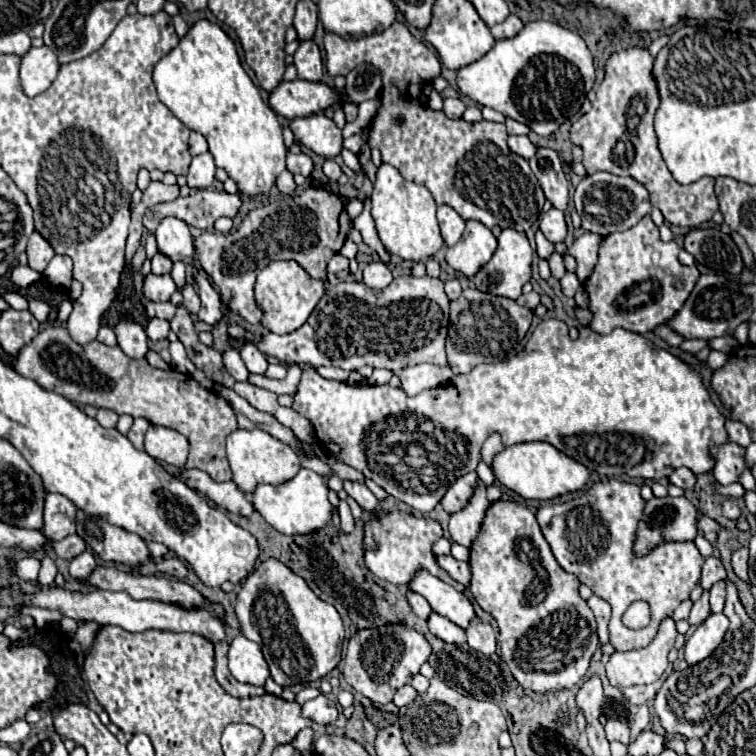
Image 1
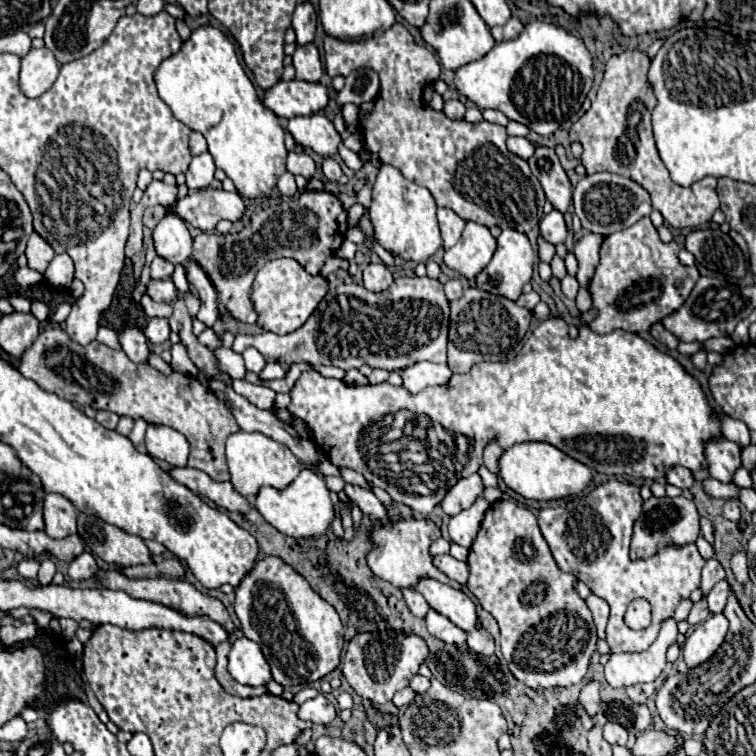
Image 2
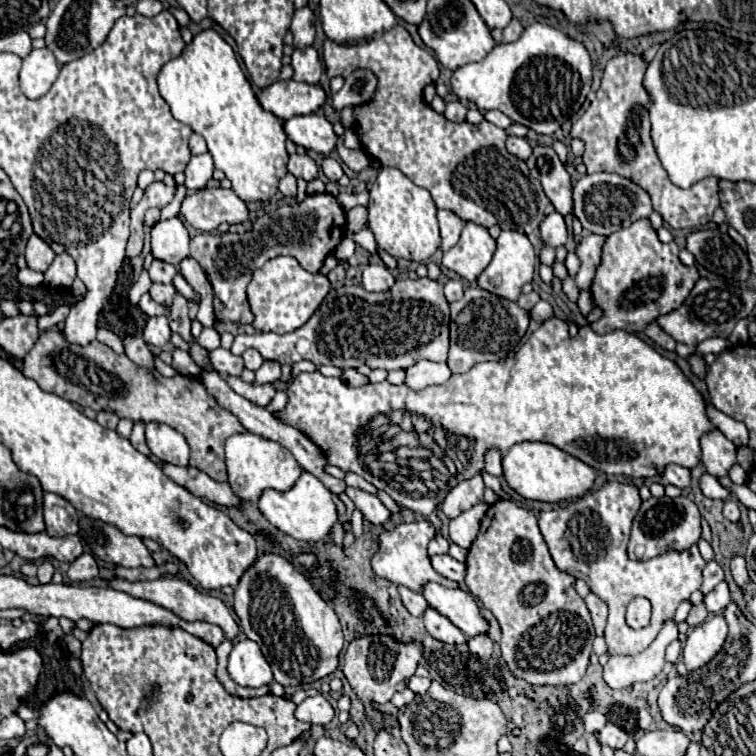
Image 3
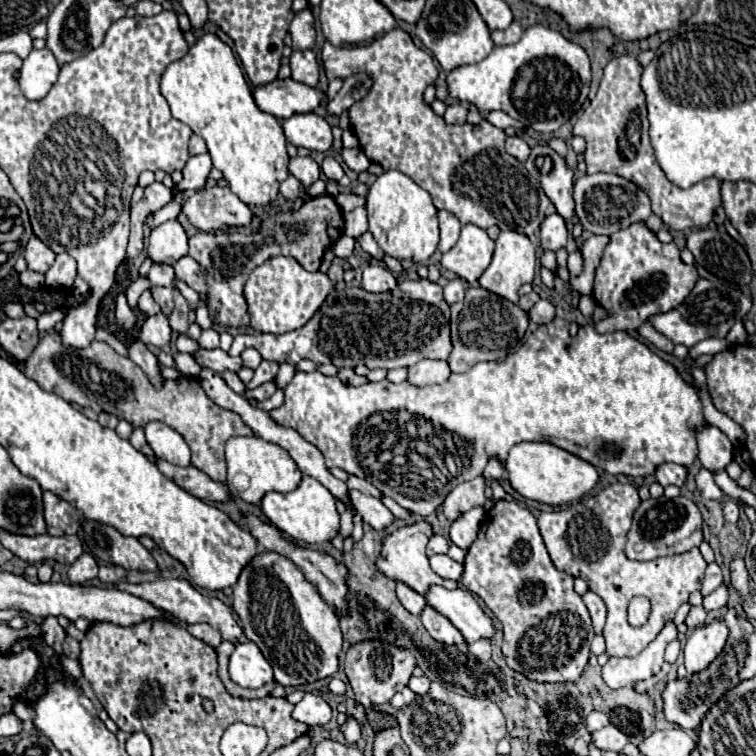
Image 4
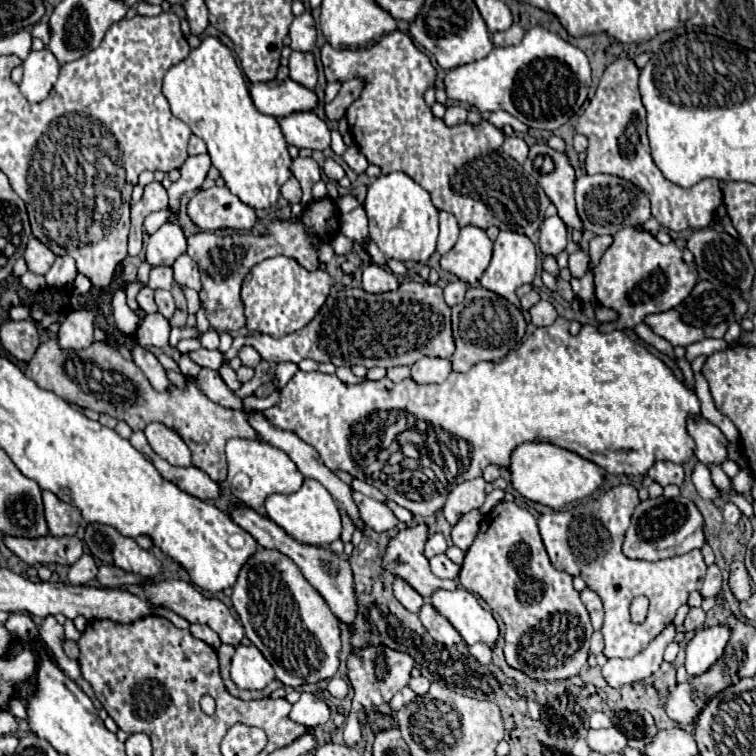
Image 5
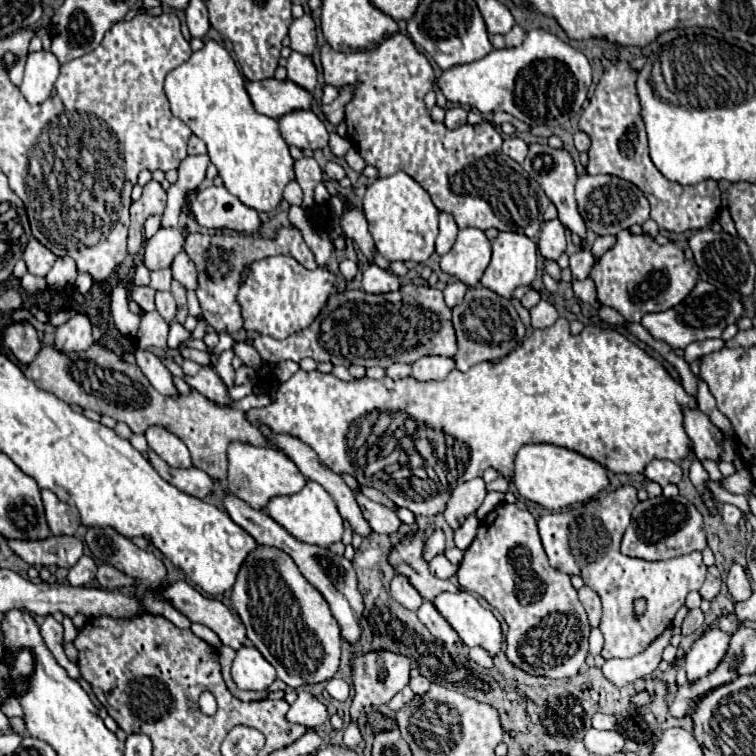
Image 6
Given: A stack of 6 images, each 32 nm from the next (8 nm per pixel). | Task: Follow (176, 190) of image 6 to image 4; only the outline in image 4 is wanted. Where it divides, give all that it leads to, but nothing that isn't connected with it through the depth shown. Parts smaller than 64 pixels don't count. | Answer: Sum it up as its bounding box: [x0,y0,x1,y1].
[174,154,212,194]

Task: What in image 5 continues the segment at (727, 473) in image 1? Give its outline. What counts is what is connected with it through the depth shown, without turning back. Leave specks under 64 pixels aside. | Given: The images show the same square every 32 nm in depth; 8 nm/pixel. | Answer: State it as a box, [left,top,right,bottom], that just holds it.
[688,420,728,466]

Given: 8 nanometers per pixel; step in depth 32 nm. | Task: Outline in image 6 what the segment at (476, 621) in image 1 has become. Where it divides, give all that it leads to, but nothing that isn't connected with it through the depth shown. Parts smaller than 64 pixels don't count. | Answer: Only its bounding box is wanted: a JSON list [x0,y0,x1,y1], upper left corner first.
[470,648,492,668]

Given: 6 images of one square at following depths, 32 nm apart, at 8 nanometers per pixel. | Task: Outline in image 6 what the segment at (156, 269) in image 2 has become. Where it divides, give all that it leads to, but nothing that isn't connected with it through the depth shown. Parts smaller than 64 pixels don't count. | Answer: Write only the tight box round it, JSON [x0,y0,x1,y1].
[150,268,172,290]

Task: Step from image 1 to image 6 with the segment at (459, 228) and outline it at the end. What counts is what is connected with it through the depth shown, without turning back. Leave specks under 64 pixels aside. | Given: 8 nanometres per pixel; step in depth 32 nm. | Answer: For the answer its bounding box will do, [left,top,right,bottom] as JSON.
[436,212,458,256]

